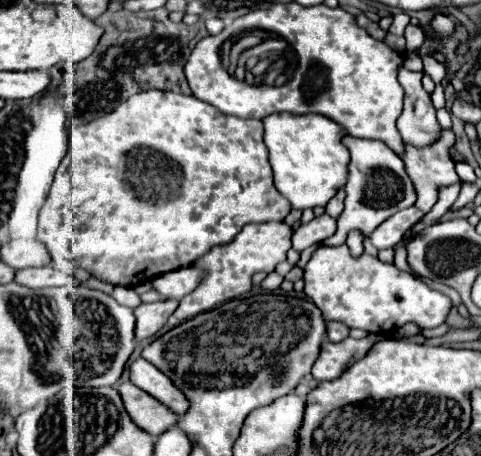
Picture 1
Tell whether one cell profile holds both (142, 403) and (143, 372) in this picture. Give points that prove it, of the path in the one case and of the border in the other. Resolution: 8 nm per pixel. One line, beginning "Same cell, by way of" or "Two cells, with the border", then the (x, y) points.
Two cells, with the border (129, 381), (132, 381), (138, 388), (145, 390), (149, 395), (156, 398), (157, 401), (165, 404), (165, 407), (177, 412), (181, 417)

